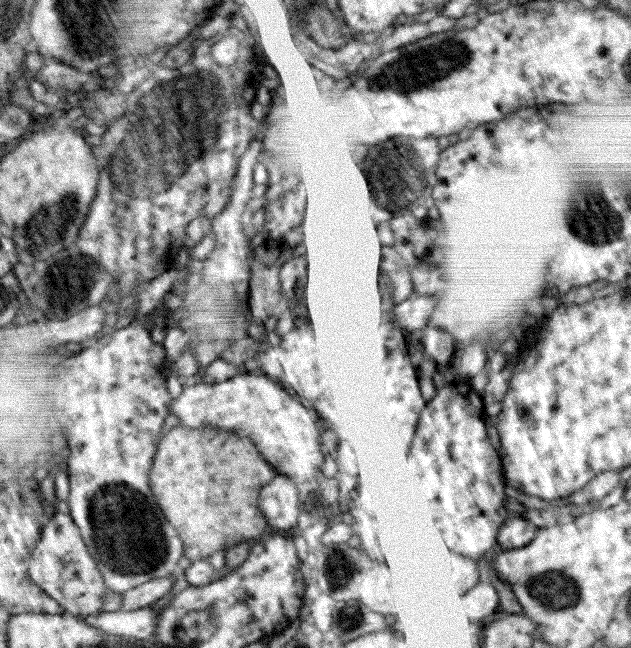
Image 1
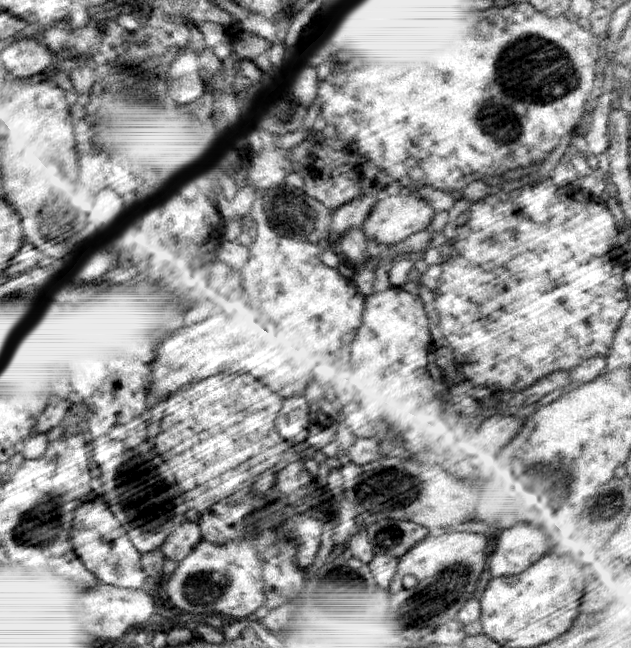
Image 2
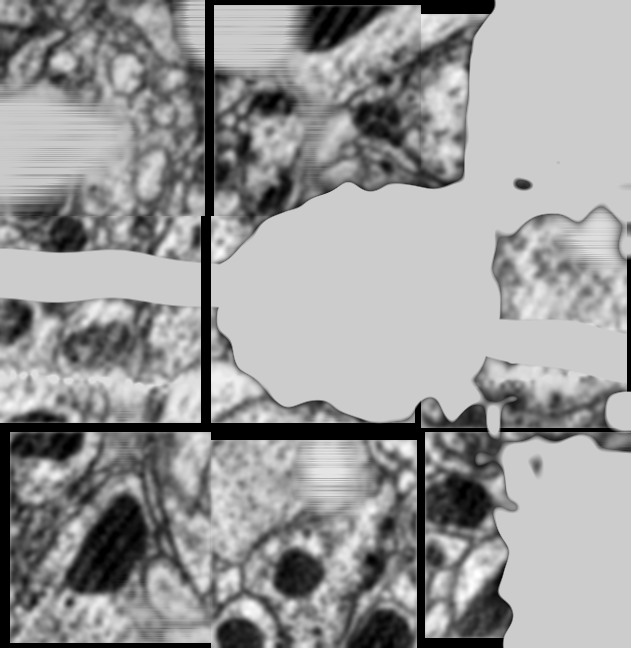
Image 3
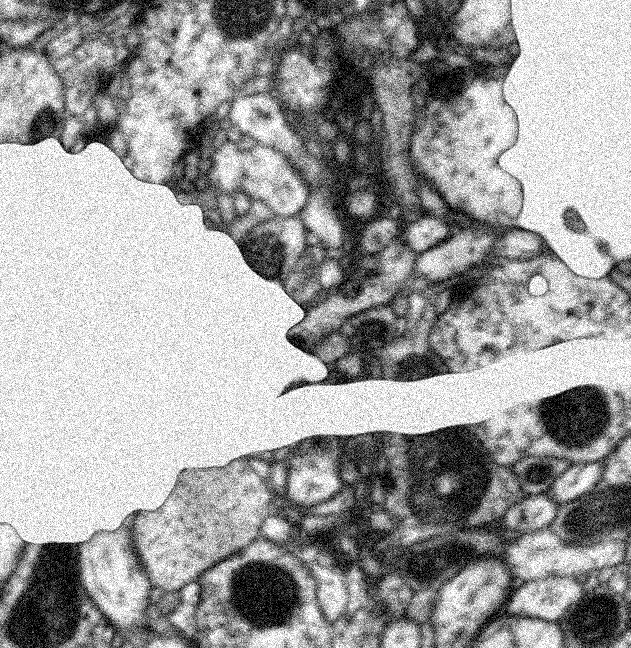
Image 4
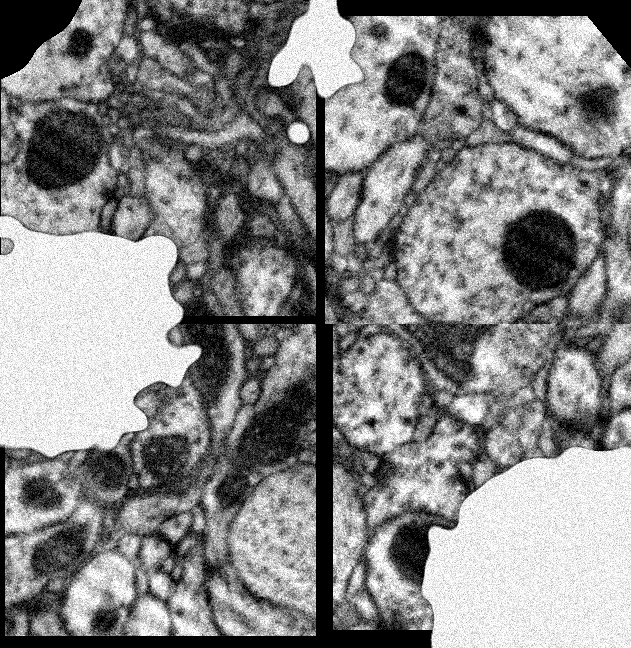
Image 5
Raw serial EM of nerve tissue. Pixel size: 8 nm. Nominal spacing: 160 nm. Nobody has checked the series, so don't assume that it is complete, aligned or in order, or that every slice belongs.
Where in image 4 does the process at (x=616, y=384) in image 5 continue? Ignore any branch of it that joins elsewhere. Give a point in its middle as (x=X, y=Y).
(x=548, y=598)

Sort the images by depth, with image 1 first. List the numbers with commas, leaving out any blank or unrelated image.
1, 2, 3, 4, 5

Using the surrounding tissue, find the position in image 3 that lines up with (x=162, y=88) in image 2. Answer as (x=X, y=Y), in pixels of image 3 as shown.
(x=150, y=88)

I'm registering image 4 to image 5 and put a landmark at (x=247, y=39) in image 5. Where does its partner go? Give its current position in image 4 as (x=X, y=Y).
(x=454, y=51)

